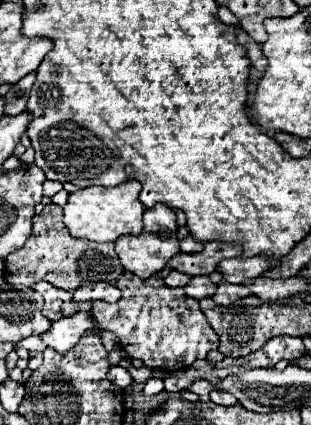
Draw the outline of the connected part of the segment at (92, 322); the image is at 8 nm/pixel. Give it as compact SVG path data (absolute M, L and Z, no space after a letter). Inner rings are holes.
M76 313L72 317L62 317L58 321L52 321L52 327L40 335L42 341L56 349L58 353L66 353L72 347L76 347L76 343L86 335L86 331L98 329L96 319L92 317L92 313Z

